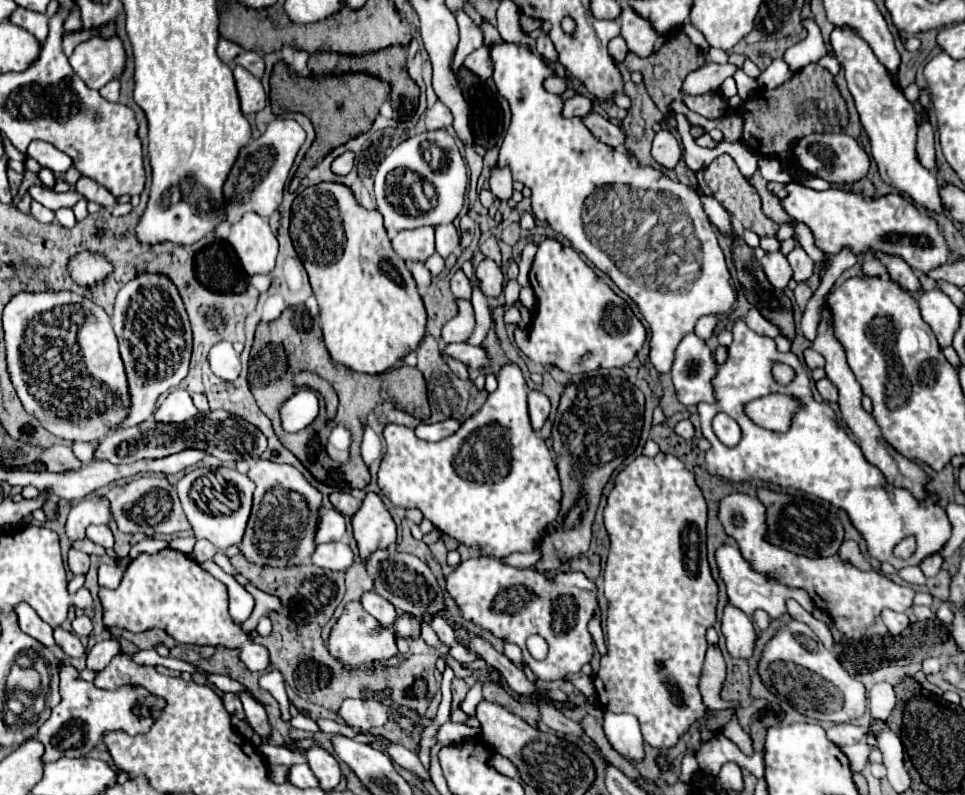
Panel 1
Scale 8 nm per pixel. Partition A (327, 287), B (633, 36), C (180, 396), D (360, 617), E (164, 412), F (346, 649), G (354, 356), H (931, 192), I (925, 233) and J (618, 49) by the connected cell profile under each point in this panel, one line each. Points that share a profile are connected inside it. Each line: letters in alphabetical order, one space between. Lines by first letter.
A G
B
C E
D F
H
I
J

